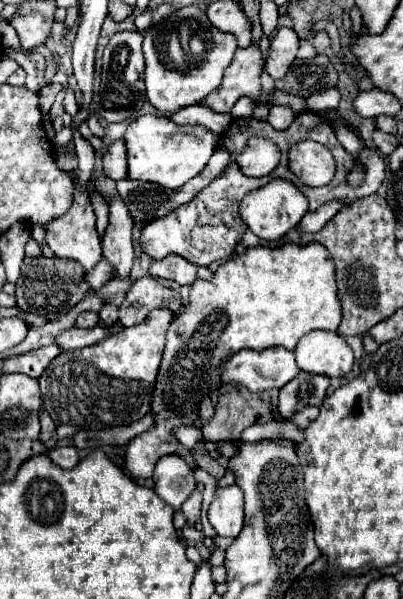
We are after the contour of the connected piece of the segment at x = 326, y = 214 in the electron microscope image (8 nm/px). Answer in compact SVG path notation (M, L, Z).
M336 199L336 201L330 201L330 203L322 205L322 207L320 207L318 211L314 211L314 213L306 213L306 215L302 217L302 221L298 223L296 231L298 231L298 233L310 233L310 235L318 233L342 207L344 207L344 203Z

